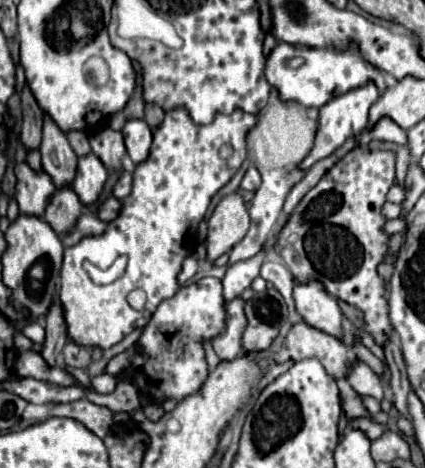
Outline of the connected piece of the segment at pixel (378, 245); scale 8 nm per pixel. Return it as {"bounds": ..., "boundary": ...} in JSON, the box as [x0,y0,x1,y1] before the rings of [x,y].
{"bounds":[277,147,395,345],"boundary":[[[359,147],[323,175],[277,233],[277,253],[293,273],[293,279],[299,283],[319,279],[331,295],[359,307],[365,313],[367,331],[379,345],[391,335],[385,283],[377,275],[377,265],[387,253],[389,235],[383,233],[385,217],[381,215],[381,205],[387,201],[393,179],[395,153],[367,153]]]}

